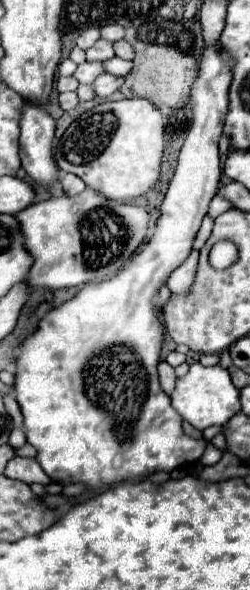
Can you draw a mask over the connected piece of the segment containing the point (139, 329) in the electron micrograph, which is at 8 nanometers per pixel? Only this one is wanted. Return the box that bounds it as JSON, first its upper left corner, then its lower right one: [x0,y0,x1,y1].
[16,42,234,490]

